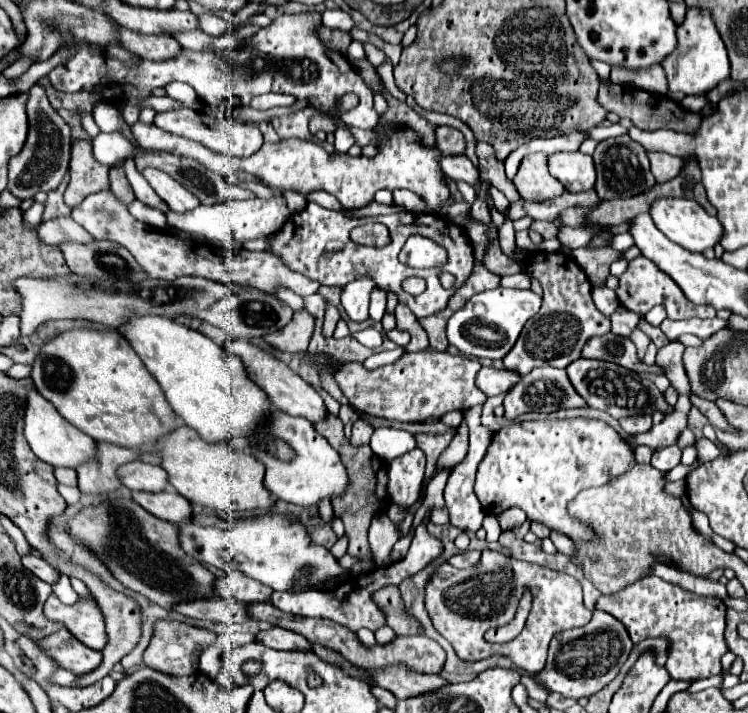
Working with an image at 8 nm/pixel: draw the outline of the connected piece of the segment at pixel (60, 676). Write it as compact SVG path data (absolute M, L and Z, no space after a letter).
M58 669L58 673L54 673L52 679L58 685L74 685L74 681L78 681L80 675L74 675L72 671L66 671L66 669Z

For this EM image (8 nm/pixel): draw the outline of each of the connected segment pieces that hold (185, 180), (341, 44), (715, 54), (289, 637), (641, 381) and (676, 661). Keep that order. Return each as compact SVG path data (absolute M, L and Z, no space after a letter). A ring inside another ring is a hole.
M148 151L146 155L136 157L136 169L142 171L146 167L154 167L154 169L168 173L172 179L176 179L180 185L184 185L194 197L198 197L198 201L202 205L216 205L216 203L224 203L224 201L230 201L230 199L242 199L244 201L244 199L256 197L252 191L248 191L240 185L228 185L222 175L212 173L200 161L194 161L194 159L188 159L188 157L178 157L178 155L170 155L170 153L162 153L162 151Z
M322 27L320 33L322 33L322 41L326 41L326 47L346 55L346 49L348 49L348 45L352 41L350 33L346 33L346 31L332 31L332 29L326 29L326 27Z
M688 9L686 21L678 25L678 49L662 62L668 77L668 89L684 95L700 95L712 91L720 81L730 77L730 61L726 47L712 23L708 11Z
M272 627L268 631L262 631L256 635L256 639L268 647L284 649L284 651L312 651L312 645L292 631L286 631L282 627Z
M580 357L578 361L574 361L566 367L566 373L568 373L568 379L570 379L572 387L586 401L588 407L606 411L614 419L634 417L634 415L654 415L656 409L662 411L662 413L672 413L674 411L674 407L668 405L668 401L664 399L660 389L650 379L646 379L642 375L636 375L634 371L624 369L616 363Z
M646 577L628 585L616 595L602 595L596 601L600 611L606 611L626 627L630 639L634 643L644 637L668 637L670 639L670 657L666 669L672 679L680 681L700 681L720 673L720 659L728 653L728 645L724 641L724 617L726 605L718 597L702 597L692 591L686 591L678 585L666 583L660 577Z

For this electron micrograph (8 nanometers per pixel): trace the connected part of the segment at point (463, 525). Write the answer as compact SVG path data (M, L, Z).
M476 449L454 465L444 489L444 499L450 511L450 523L464 531L478 531L484 521L484 509L474 495L476 479Z

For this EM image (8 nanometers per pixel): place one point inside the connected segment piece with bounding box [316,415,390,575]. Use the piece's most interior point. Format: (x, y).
(368, 497)

